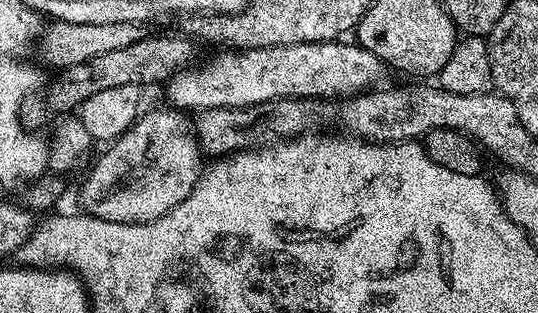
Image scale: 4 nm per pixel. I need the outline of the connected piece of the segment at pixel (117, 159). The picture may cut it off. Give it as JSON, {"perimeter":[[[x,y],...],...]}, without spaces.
{"perimeter":[[[150,111],[131,124],[129,131],[125,131],[119,139],[113,140],[110,147],[94,163],[94,168],[86,175],[82,183],[81,210],[87,216],[103,223],[151,223],[164,213],[168,213],[194,188],[200,174],[198,155],[200,144],[192,134],[191,128],[181,119],[179,112]]]}

